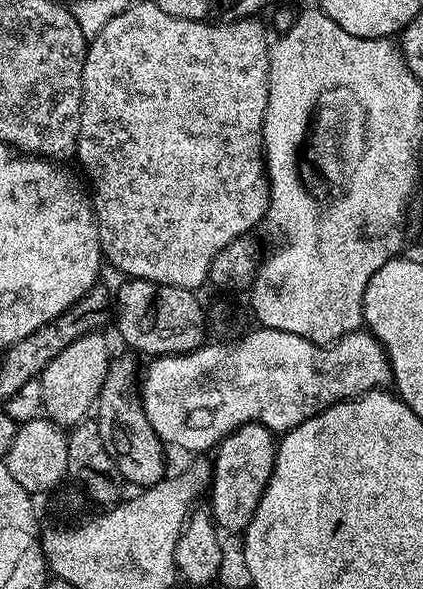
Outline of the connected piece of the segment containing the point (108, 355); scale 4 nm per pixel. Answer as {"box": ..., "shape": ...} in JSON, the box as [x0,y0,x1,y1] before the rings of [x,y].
{"box":[39,333,113,429],"shape":[[[103,333],[82,335],[77,337],[77,341],[73,341],[73,345],[61,349],[61,353],[57,353],[57,357],[53,357],[49,365],[45,365],[42,375],[39,376],[43,415],[64,429],[82,423],[96,406],[96,399],[101,393],[112,360],[113,352],[111,353],[111,347]]]}

